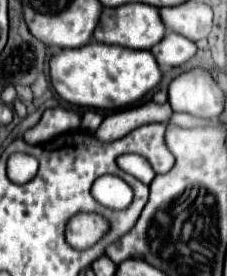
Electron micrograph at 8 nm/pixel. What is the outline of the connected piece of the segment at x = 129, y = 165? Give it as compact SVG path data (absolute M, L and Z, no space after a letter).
M122 154L116 162L118 162L118 166L120 166L124 172L132 174L134 178L138 178L138 180L144 182L144 184L150 184L152 178L156 176L156 172L152 170L150 162L148 162L144 156L140 156L140 154Z

